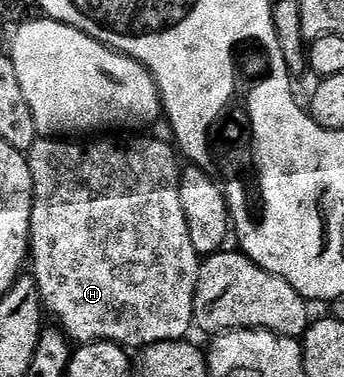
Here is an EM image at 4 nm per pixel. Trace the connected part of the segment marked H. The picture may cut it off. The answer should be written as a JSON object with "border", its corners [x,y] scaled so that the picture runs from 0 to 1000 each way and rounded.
{"border":[[[113,366],[73,406],[90,464],[87,729],[99,732],[102,753],[113,761],[113,788],[125,796],[134,836],[145,846],[151,838],[174,859],[169,867],[180,889],[221,915],[282,912],[311,902],[323,912],[355,912],[372,928],[413,928],[430,912],[535,899],[547,889],[541,881],[558,878],[567,854],[567,772],[584,684],[561,663],[561,642],[549,642],[549,599],[538,557],[526,557],[526,435],[509,427],[512,395],[474,371],[358,371],[343,382],[334,371],[311,369],[323,366],[276,366],[267,382],[241,382],[253,377],[209,377],[195,366]]]}

